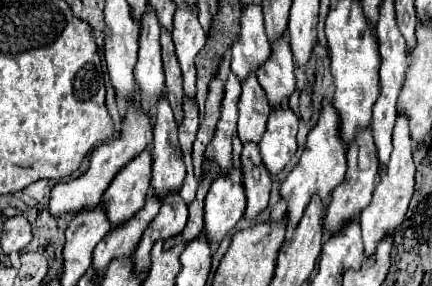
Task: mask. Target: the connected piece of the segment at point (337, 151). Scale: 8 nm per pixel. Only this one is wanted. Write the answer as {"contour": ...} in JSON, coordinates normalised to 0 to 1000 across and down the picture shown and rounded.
{"contour":[[[759,367],[745,381],[731,444],[713,465],[713,500],[694,549],[694,570],[681,584],[681,598],[662,619],[662,633],[648,654],[648,689],[667,717],[662,787],[671,801],[681,801],[694,780],[704,731],[713,724],[713,710],[727,682],[736,682],[745,696],[745,710],[759,710],[769,668],[796,633],[796,612],[801,612],[801,514],[792,507],[787,479],[782,479],[782,402],[778,402],[773,374]]]}

